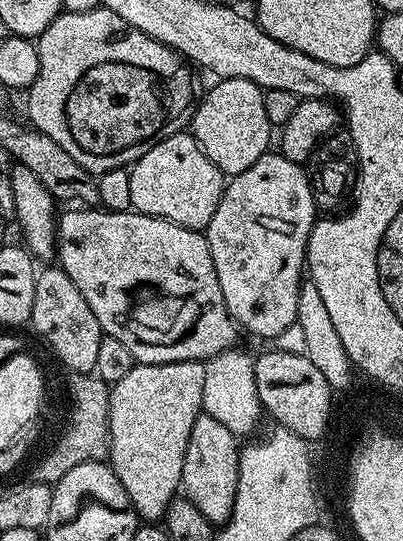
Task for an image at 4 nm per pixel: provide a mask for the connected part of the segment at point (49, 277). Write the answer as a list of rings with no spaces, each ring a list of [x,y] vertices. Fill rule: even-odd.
[[[51,266],[45,270],[42,268],[37,274],[30,326],[33,325],[36,333],[45,337],[50,349],[70,368],[70,372],[93,372],[99,343],[104,337],[101,324],[70,277],[58,266]]]

